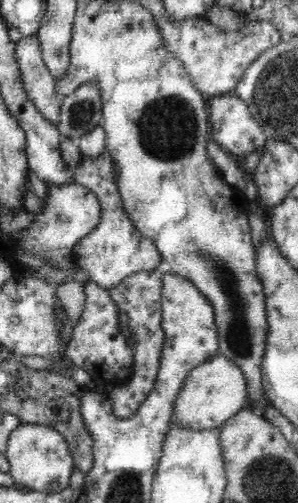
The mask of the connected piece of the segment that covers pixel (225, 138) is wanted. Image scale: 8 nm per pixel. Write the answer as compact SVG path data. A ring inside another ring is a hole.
M222 93L213 95L207 113L212 138L227 153L231 153L239 161L247 157L248 154L255 153L265 147L268 137L260 127L260 124L257 124L257 121L253 118L248 106L236 94Z

